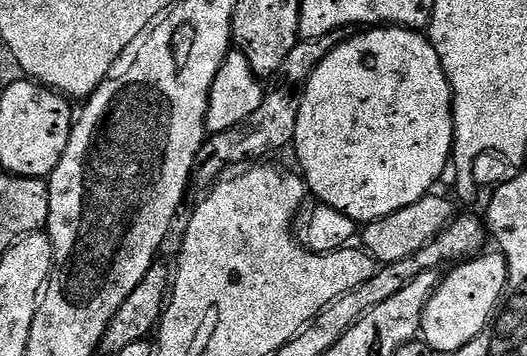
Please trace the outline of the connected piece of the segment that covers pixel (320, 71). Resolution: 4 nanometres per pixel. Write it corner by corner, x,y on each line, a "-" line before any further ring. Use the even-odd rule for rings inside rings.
371,27
366,31
359,31
356,37
348,41
340,40
334,51
327,58
319,62
313,75
307,81
307,88
302,90
295,128
293,150
299,156
299,165
303,168
302,180
319,196
318,200
344,213
356,223
376,221
385,215
393,215
393,211
401,211
401,207
409,207
420,199
428,196
431,189
439,181
439,176
449,169
449,162
453,157
455,148
455,115
453,112
453,94
451,85
447,82
447,74
443,71
443,64
437,55
435,46
431,44
422,32
411,27

